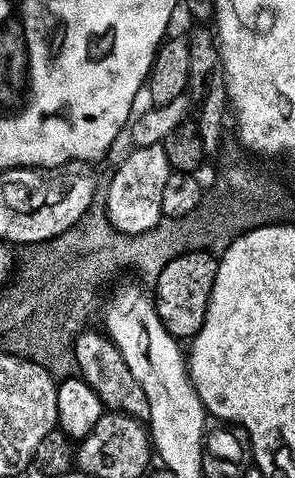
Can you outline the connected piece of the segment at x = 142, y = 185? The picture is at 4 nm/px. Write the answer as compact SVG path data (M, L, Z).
M162 144L138 147L130 150L121 165L116 166L105 197L106 216L110 224L127 235L140 234L151 230L161 222L163 190L170 175L168 156Z

